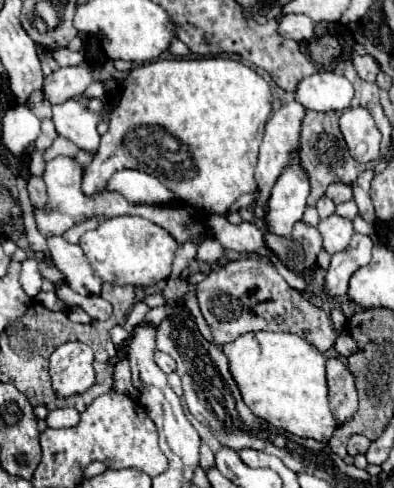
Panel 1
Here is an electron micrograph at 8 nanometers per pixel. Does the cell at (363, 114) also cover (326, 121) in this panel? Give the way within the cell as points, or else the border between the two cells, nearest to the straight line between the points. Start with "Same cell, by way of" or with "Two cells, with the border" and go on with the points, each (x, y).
Two cells, with the border (340, 111), (338, 125), (341, 134), (343, 135), (344, 141), (346, 142), (349, 154), (357, 162), (364, 163), (367, 165)

